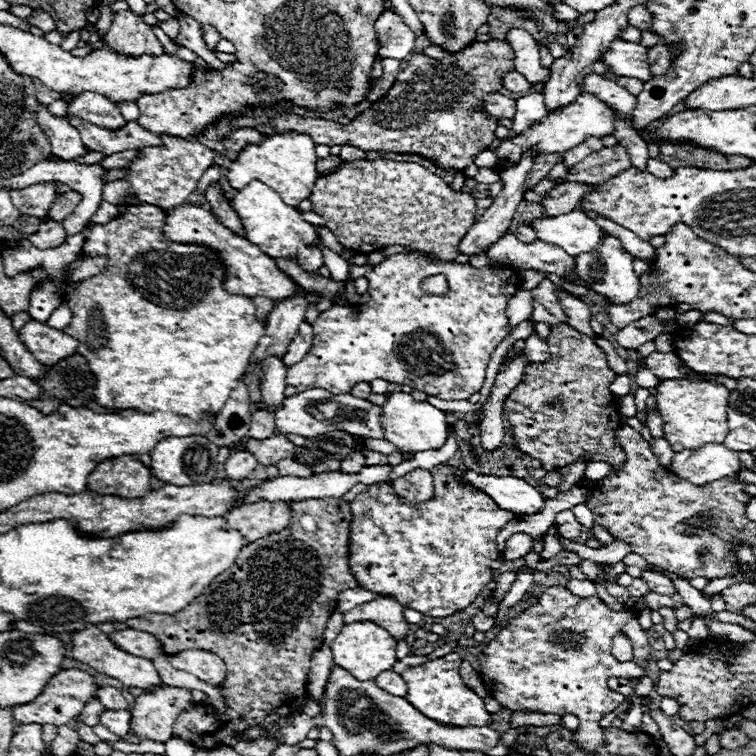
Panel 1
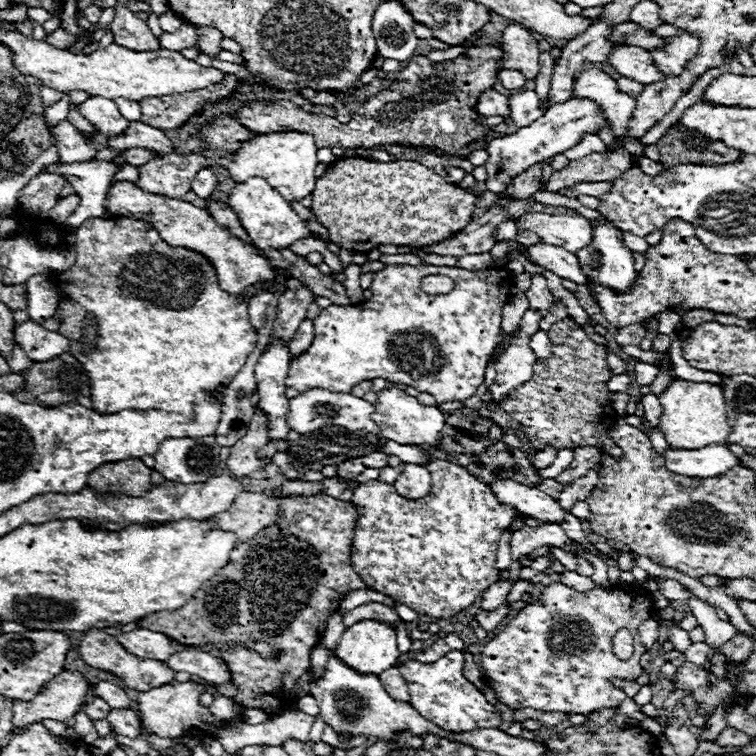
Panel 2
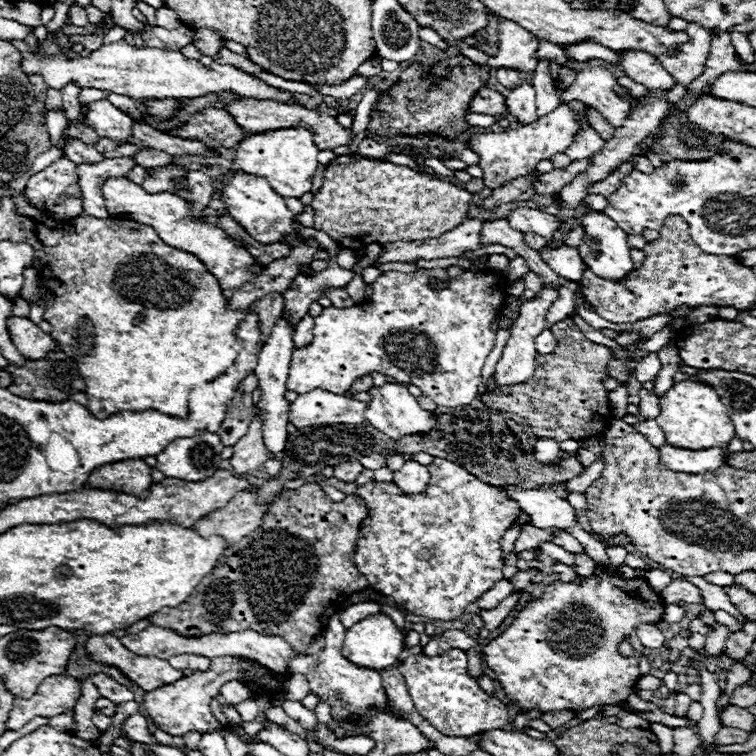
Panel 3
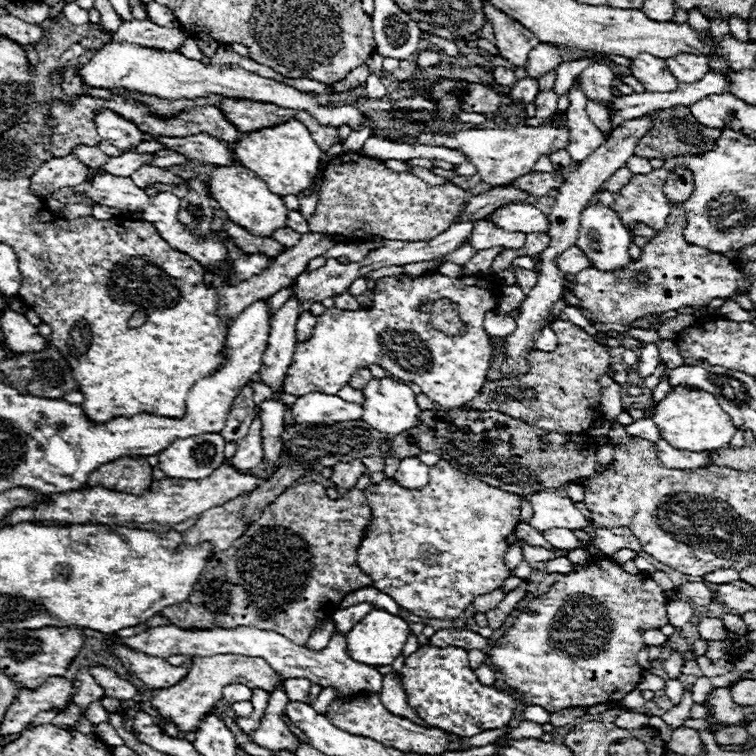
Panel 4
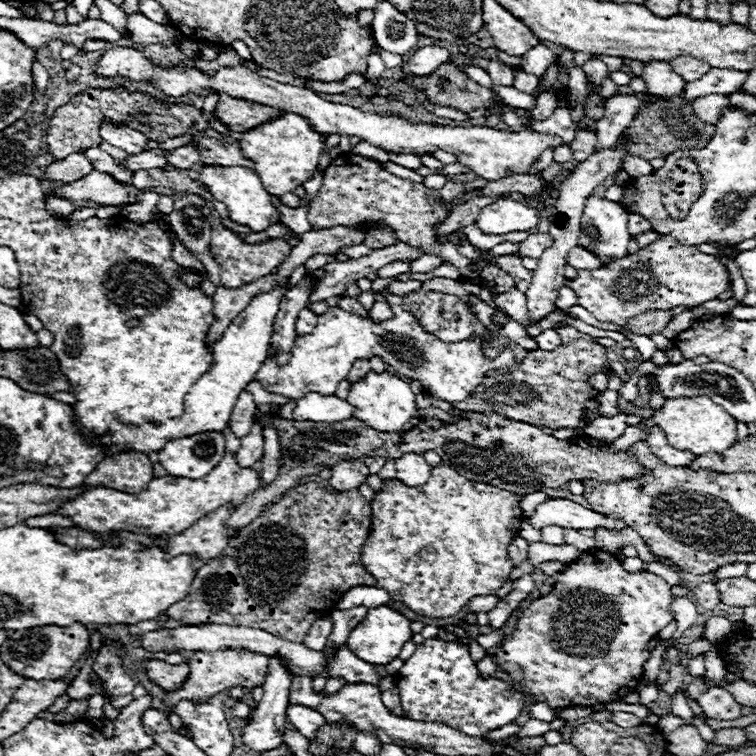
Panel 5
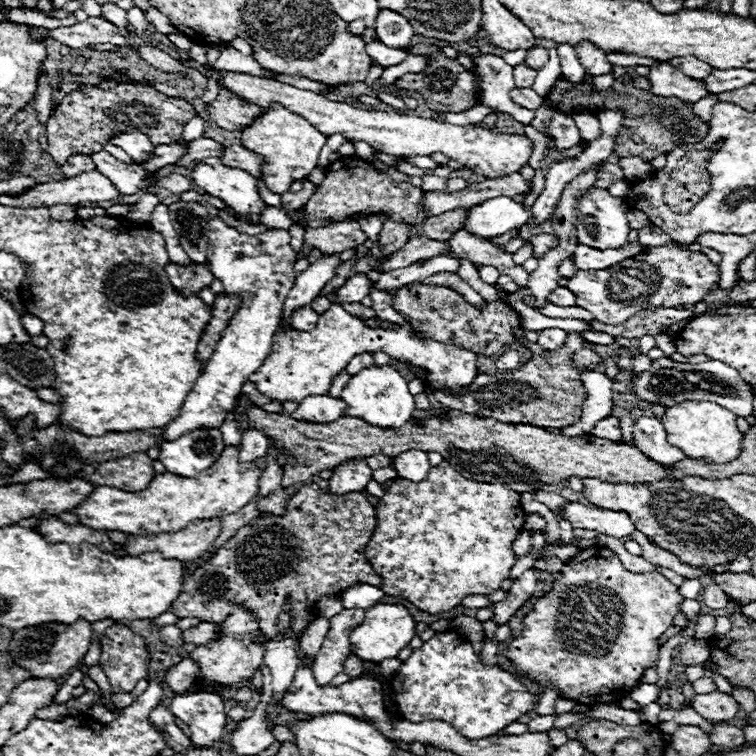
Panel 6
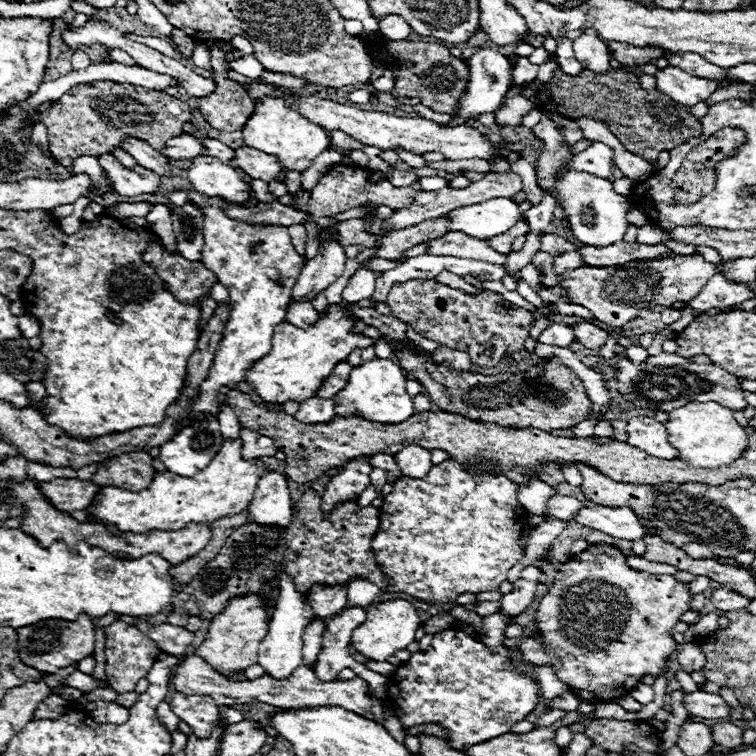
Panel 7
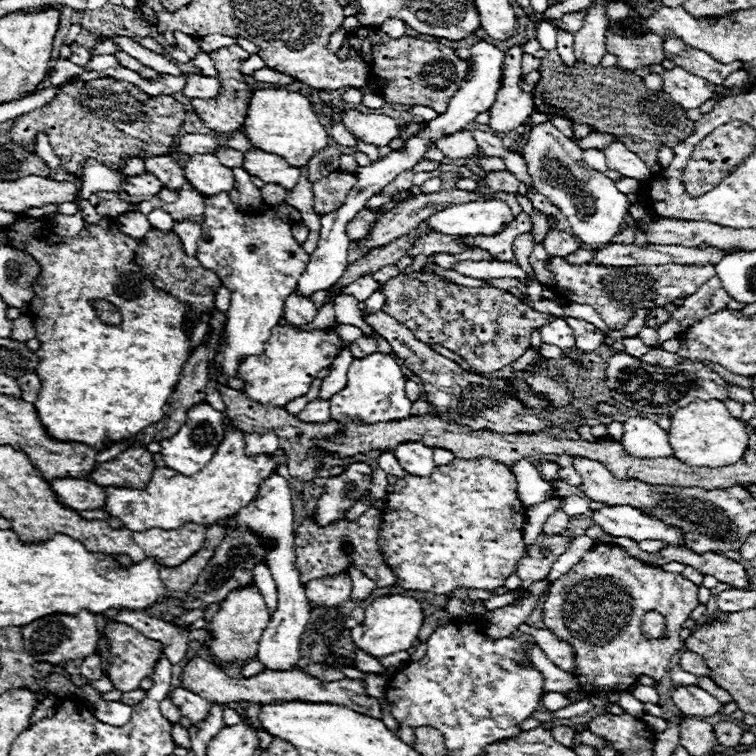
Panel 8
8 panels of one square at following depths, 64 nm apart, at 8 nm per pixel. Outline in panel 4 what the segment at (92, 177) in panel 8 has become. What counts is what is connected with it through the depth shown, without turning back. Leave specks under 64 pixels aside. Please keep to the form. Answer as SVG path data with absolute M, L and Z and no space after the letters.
M72 154L52 158L30 176L32 194L36 194L42 202L48 202L56 190L82 184L86 178L86 168L88 166L80 164Z

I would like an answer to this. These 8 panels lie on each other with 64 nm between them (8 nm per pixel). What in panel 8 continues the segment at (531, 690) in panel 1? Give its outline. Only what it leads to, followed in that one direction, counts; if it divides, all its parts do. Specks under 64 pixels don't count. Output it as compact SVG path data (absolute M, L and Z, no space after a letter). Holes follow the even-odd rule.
M594 544L578 564L574 564L566 574L550 584L546 602L542 604L544 628L550 630L558 640L572 644L576 668L574 676L580 684L580 690L588 696L612 694L630 690L640 676L650 676L656 682L662 680L668 672L670 658L684 646L680 640L680 624L688 620L688 614L698 606L698 586L686 580L682 574L670 574L654 570L642 560L636 560L626 550L614 544ZM646 612L658 612L664 616L666 632L662 638L648 640L642 634L642 616Z

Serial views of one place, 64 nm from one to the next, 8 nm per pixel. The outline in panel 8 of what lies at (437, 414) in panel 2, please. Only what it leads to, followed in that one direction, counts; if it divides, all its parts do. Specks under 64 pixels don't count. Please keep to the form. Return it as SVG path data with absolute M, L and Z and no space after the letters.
M374 352L366 358L354 360L350 370L348 370L346 388L330 398L332 420L336 420L340 424L346 424L352 420L362 420L366 424L404 420L404 418L412 416L410 414L412 402L406 398L404 384L406 384L406 376L402 374L402 368L398 366L394 356Z

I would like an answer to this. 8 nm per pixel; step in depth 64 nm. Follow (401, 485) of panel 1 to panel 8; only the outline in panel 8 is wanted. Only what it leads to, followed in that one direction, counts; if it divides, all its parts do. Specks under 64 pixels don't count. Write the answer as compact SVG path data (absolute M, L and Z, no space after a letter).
M420 442L398 444L394 450L394 456L398 458L400 466L412 476L428 476L436 468L432 460L432 448Z

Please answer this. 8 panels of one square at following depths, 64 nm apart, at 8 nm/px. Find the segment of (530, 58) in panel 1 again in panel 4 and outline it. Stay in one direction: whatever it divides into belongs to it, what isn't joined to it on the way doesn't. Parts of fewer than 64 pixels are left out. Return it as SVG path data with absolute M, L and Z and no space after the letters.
M484 2L484 12L494 26L496 48L500 52L500 58L508 60L514 66L526 66L530 50L536 48L540 40L522 24L496 10L490 2Z

